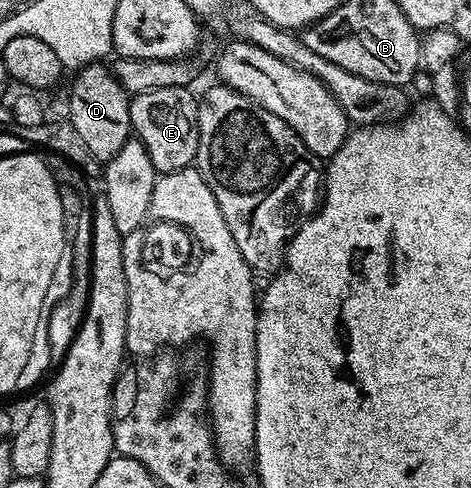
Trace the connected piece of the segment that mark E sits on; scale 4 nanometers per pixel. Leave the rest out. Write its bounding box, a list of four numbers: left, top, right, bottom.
[129,86,200,175]

